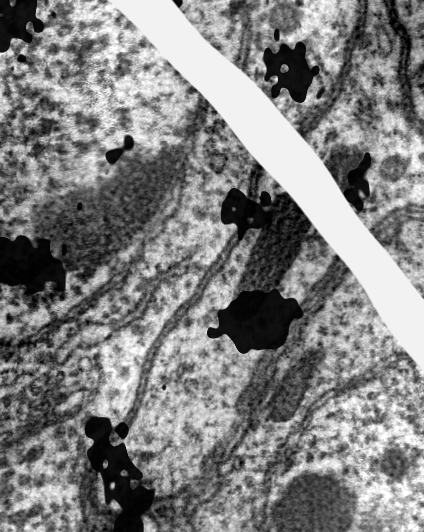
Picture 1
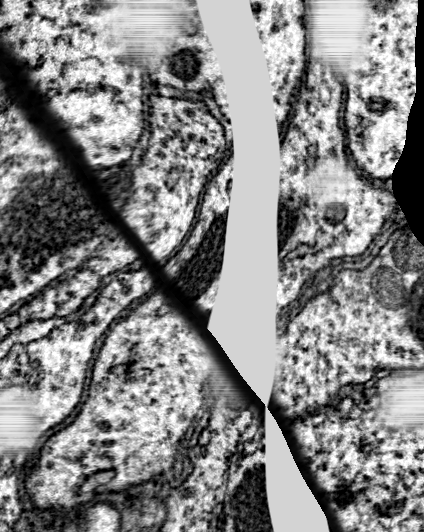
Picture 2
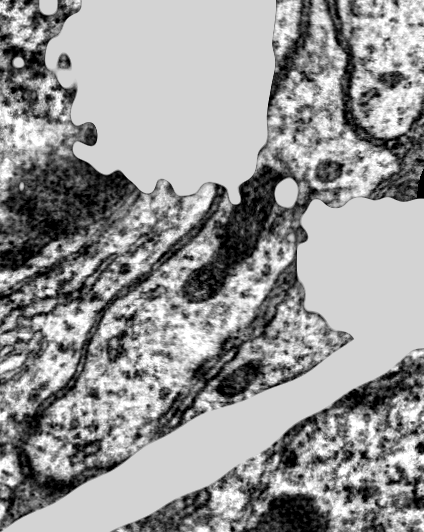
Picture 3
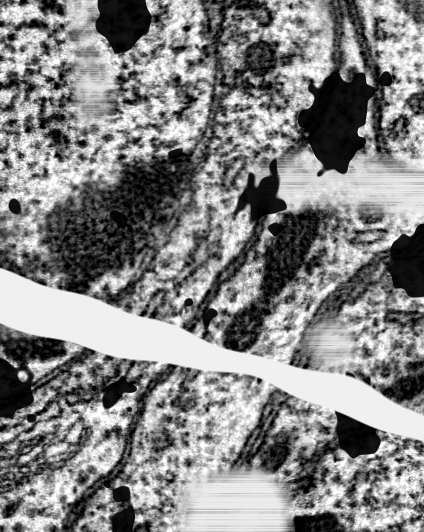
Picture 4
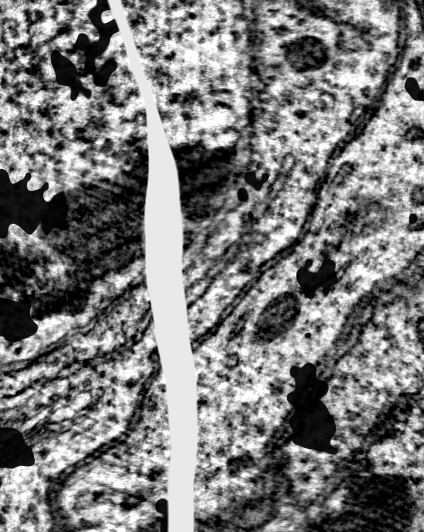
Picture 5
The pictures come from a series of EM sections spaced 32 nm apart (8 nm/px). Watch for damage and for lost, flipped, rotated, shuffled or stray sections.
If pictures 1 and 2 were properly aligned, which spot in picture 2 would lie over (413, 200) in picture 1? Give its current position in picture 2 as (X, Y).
(348, 248)

